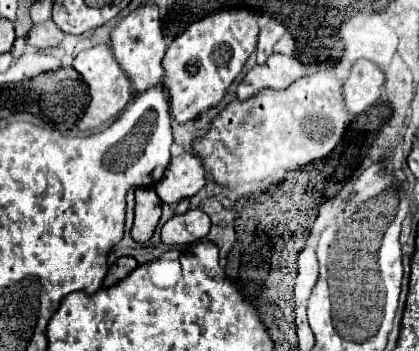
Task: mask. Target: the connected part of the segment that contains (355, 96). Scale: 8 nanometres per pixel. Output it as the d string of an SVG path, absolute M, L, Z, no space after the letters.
M358 60L344 84L344 102L348 110L360 110L364 104L374 104L384 86L384 72L370 60Z

